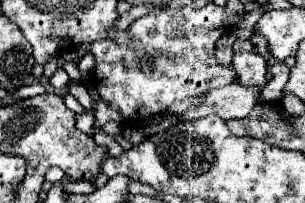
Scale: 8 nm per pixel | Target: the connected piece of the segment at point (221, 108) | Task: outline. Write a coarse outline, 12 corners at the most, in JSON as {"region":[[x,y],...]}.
{"region":[[229,84],[207,98],[183,120],[217,114],[223,120],[245,118],[261,88]]}

